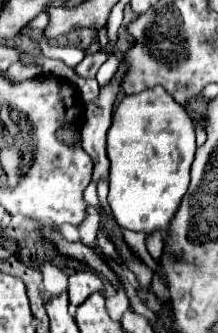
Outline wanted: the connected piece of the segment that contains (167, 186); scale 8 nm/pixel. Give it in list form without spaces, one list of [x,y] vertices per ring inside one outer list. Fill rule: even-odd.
[[[155,86],[135,96],[125,96],[113,114],[113,124],[107,134],[107,156],[111,162],[109,208],[117,224],[133,232],[167,234],[169,222],[177,214],[179,204],[187,192],[189,170],[195,156],[195,130],[187,110],[181,104],[177,104],[171,98],[171,94],[167,94],[161,86]]]

